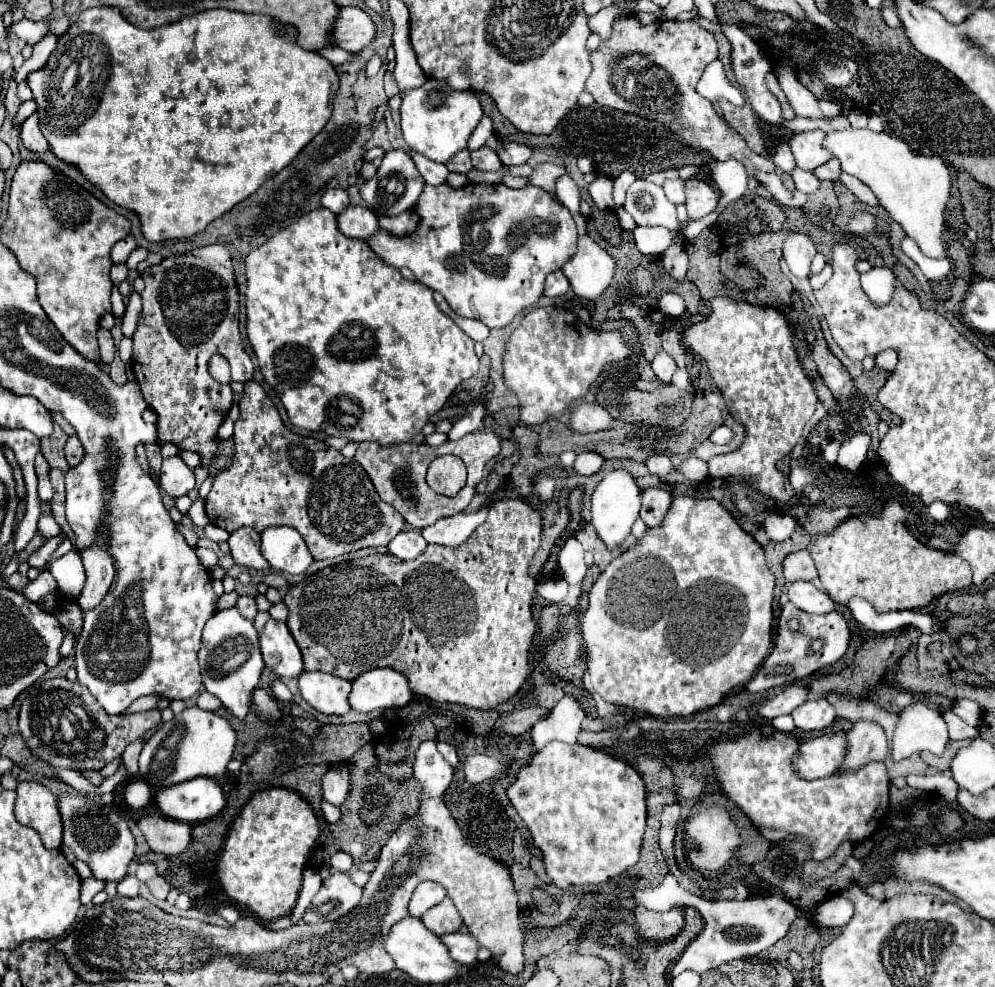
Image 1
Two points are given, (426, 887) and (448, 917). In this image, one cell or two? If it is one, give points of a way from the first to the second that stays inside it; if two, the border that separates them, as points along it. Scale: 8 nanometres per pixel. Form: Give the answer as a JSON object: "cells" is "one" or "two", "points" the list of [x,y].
{"cells":"two","points":[[421,919],[423,917],[423,914],[426,914],[433,906],[437,906],[437,904],[440,904],[447,897]]}

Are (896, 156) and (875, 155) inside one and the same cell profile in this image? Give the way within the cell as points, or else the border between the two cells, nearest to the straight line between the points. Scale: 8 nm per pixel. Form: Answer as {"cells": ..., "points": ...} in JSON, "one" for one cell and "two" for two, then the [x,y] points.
{"cells":"one","points":[[886,156]]}

